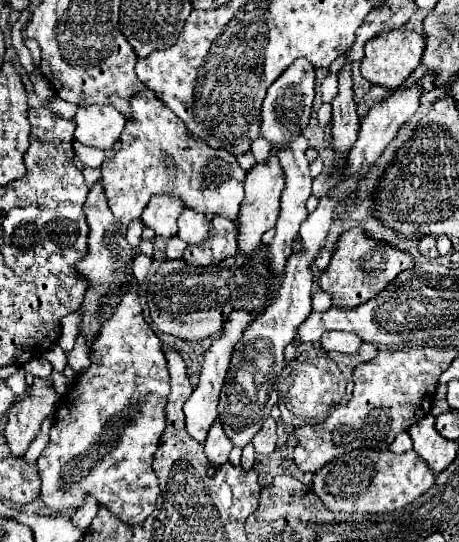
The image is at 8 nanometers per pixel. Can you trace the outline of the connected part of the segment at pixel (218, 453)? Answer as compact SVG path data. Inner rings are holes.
M216 420L204 442L204 454L208 458L208 472L214 472L214 468L228 462L230 450L232 450L232 442L224 436L224 430L220 428L220 422Z

